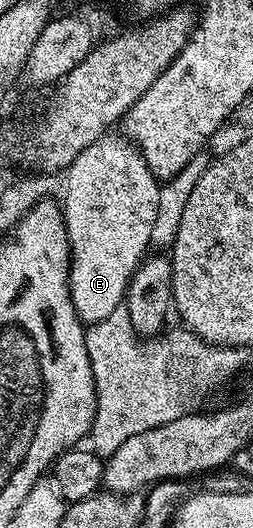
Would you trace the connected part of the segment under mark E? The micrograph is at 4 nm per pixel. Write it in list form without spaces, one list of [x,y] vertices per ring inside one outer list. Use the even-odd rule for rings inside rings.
[[[116,133],[86,147],[64,177],[62,206],[70,245],[70,298],[78,317],[91,325],[123,304],[127,283],[145,258],[154,233],[161,186],[138,146]]]

